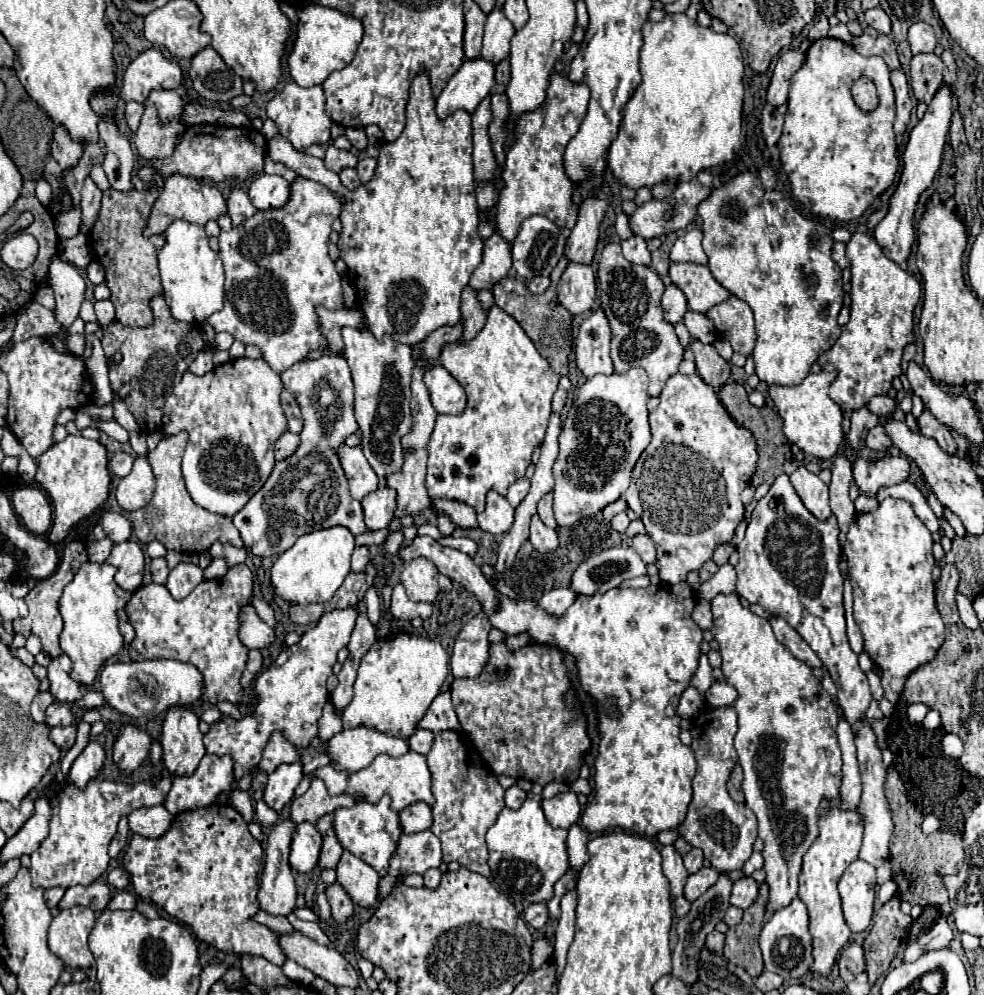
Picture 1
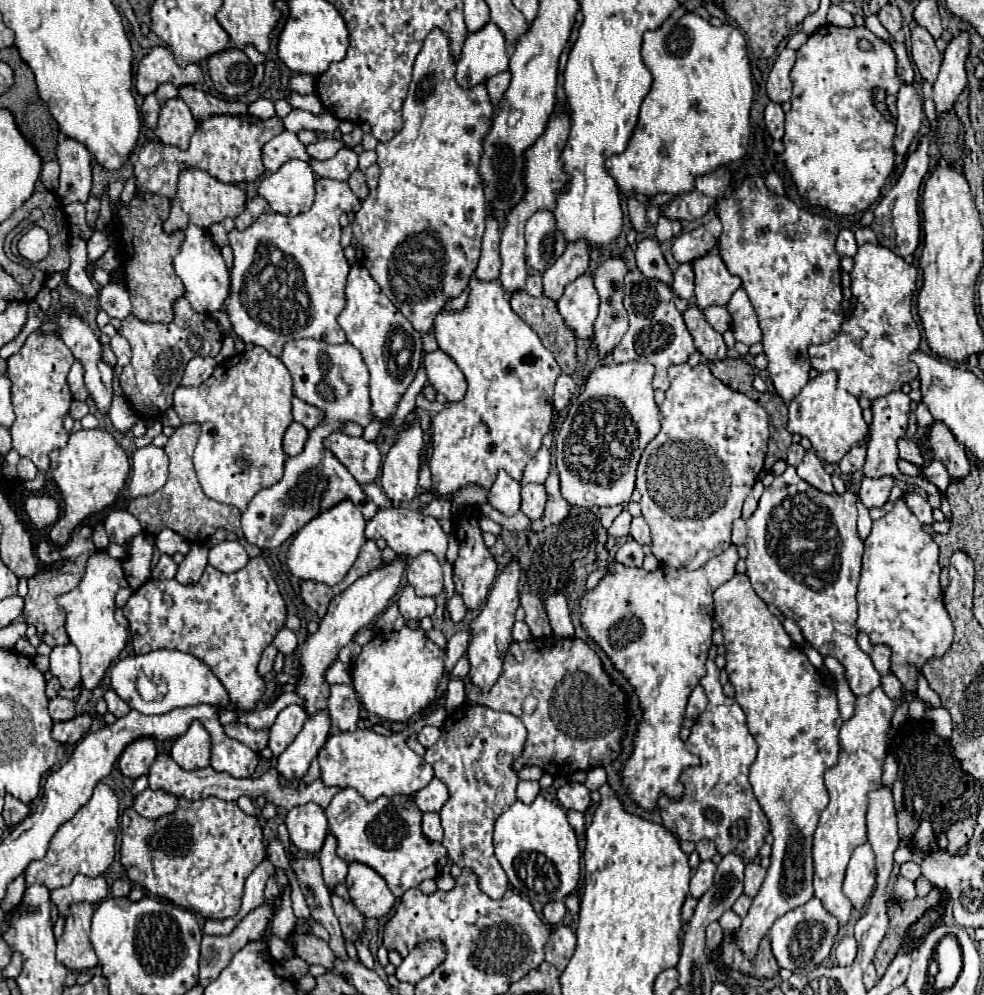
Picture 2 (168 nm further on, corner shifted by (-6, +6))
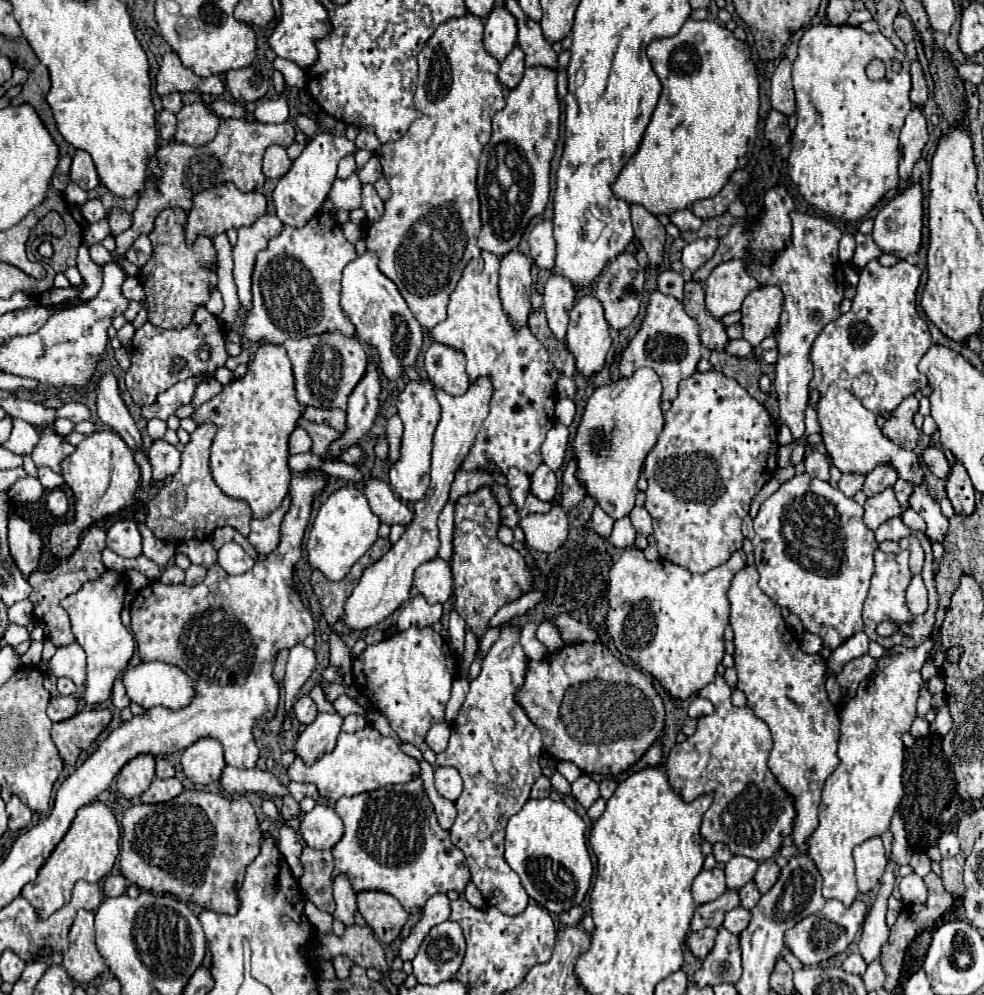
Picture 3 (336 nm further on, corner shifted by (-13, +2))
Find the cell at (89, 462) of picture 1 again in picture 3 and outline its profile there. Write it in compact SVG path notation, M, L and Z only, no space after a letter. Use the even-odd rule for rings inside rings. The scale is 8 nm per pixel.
M113 430L93 432L91 436L85 436L77 450L61 462L61 472L75 496L75 520L51 530L51 552L57 558L67 558L77 548L81 532L85 532L93 522L105 518L105 514L115 514L133 504L141 472L135 464L133 450Z

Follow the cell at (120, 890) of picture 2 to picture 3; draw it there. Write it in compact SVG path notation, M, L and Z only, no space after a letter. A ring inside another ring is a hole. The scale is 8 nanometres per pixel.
M107 874L101 888L103 888L105 896L121 896L121 894L125 894L127 880L121 874Z

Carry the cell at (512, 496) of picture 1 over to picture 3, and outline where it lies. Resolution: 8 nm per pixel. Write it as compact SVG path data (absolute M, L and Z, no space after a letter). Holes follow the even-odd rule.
M555 422L553 428L547 432L545 442L541 446L541 454L543 454L543 462L547 466L551 466L551 470L559 470L563 460L565 460L565 452L567 452L567 442L569 442L569 428Z

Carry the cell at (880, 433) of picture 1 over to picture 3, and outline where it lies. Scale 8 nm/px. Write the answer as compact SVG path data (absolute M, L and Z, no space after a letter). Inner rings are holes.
M929 446L929 448L925 448L925 452L923 452L921 458L923 458L925 466L927 466L937 478L947 478L947 476L949 476L951 464L949 464L947 456L943 454L943 450L939 450L939 448L935 448L935 446Z

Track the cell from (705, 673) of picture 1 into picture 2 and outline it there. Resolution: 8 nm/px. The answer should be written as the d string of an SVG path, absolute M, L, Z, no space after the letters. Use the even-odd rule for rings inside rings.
M710 658L706 662L706 676L700 684L706 690L708 706L696 718L692 734L686 740L686 748L700 756L700 766L682 774L686 792L680 802L672 802L668 798L658 800L660 816L664 826L678 840L698 842L708 838L716 844L716 850L722 856L734 852L742 860L754 860L764 844L764 836L768 834L768 820L760 810L748 782L748 770L756 758L756 742L746 728L744 710L734 698L724 696L718 680L718 668Z

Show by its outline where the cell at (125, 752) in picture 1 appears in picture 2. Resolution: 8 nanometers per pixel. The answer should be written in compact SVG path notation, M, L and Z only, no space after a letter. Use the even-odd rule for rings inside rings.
M138 738L124 748L124 752L118 760L118 768L124 776L136 780L138 776L148 772L154 758L156 758L154 740L152 738Z

